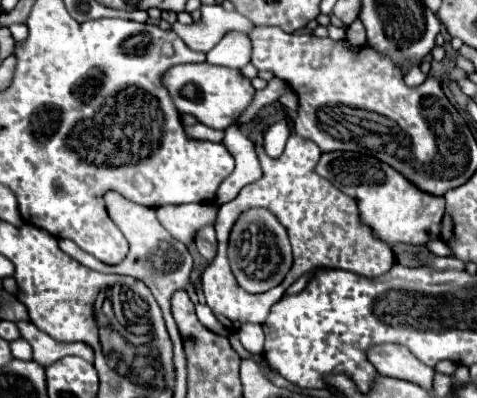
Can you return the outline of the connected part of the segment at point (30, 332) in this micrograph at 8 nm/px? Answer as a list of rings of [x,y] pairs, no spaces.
[[[20,321],[18,329],[20,329],[22,337],[32,345],[34,361],[40,363],[42,367],[46,367],[46,365],[50,365],[50,363],[54,363],[54,361],[58,361],[58,359],[67,355],[79,356],[90,363],[94,361],[92,348],[84,343],[58,343],[50,335],[46,335],[44,331],[40,331],[30,321]]]

